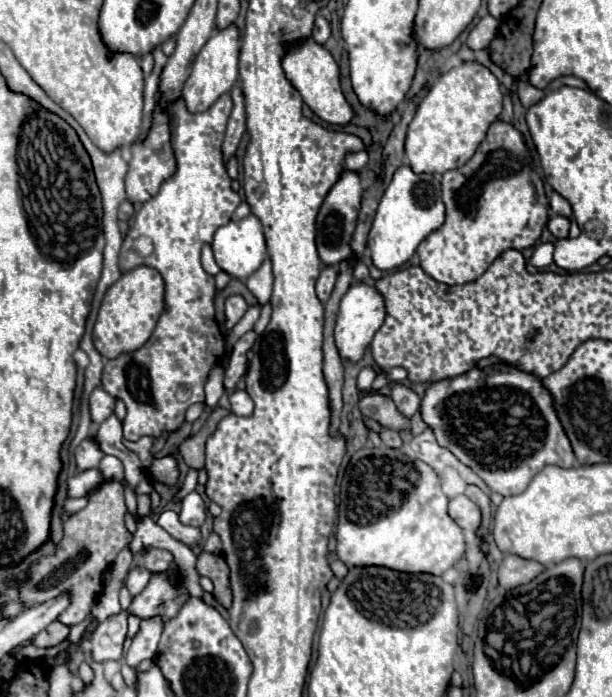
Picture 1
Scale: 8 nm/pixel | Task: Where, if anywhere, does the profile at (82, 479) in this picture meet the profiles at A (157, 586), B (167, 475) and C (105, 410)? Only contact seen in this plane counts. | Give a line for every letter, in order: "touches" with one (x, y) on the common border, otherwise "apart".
A: apart
B: apart
C: apart

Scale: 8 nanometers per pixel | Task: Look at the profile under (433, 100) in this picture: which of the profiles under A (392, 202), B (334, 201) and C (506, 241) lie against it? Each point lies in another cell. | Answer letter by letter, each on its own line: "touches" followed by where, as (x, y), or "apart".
A: touches (420, 173)
B: apart
C: touches (475, 150)

